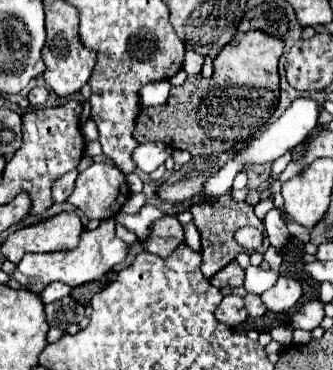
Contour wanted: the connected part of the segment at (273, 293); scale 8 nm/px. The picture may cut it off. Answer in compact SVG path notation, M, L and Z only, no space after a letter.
M278 276L274 288L262 292L262 302L272 312L288 312L302 296L302 284L290 276Z

